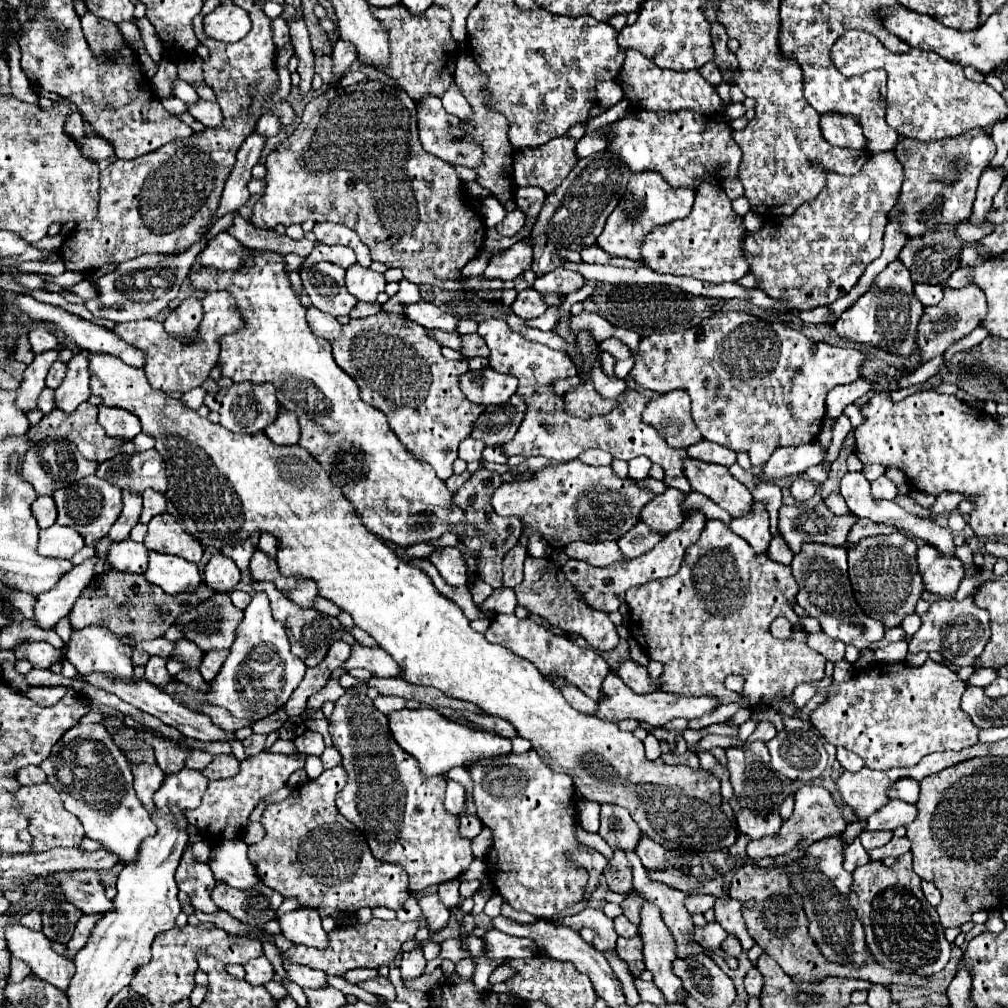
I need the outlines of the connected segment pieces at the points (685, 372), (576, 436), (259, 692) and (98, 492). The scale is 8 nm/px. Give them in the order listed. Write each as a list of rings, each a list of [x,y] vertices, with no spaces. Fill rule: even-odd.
[[[729,311],[725,315],[713,315],[709,319],[703,319],[703,323],[699,327],[687,329],[687,331],[667,333],[667,335],[653,333],[653,335],[641,339],[641,343],[637,347],[637,355],[633,359],[635,359],[635,367],[631,369],[631,377],[633,377],[633,381],[639,387],[643,387],[647,391],[655,391],[655,393],[669,393],[673,389],[685,389],[689,393],[689,397],[691,397],[691,417],[693,417],[697,429],[701,431],[703,439],[713,441],[713,443],[723,445],[723,447],[729,447],[733,451],[745,451],[749,455],[751,463],[755,467],[761,467],[763,463],[767,463],[767,459],[771,457],[771,453],[777,447],[803,445],[803,443],[815,441],[815,437],[817,437],[817,433],[821,431],[821,425],[823,425],[823,417],[825,417],[825,397],[827,397],[827,393],[833,387],[845,385],[845,383],[853,383],[859,377],[859,365],[863,363],[865,353],[859,351],[859,349],[847,349],[847,347],[833,347],[833,345],[825,345],[825,343],[815,343],[815,341],[807,339],[801,331],[795,331],[791,327],[785,327],[783,323],[769,323],[769,321],[763,321],[759,317],[753,317],[749,313]]]
[[[503,319],[481,321],[477,333],[487,341],[487,347],[491,351],[489,365],[495,371],[505,371],[505,373],[517,377],[519,379],[517,393],[527,403],[525,419],[523,419],[517,435],[513,437],[513,441],[503,445],[505,455],[525,455],[525,457],[543,455],[543,457],[551,457],[557,461],[571,461],[591,447],[599,447],[623,461],[631,461],[637,455],[647,455],[653,463],[657,463],[665,469],[665,485],[675,487],[683,493],[691,491],[689,481],[683,475],[683,459],[687,457],[687,451],[669,447],[651,425],[645,425],[641,421],[641,413],[647,403],[647,397],[643,393],[627,389],[625,391],[627,399],[605,417],[591,417],[591,419],[573,417],[573,415],[565,413],[563,397],[557,397],[549,387],[555,379],[565,379],[565,377],[577,375],[575,363],[563,351],[549,349],[547,345],[535,343],[535,341],[527,341],[523,335],[513,331]]]
[[[257,593],[251,599],[251,603],[245,609],[245,617],[235,633],[237,635],[229,649],[229,657],[223,663],[219,675],[209,683],[209,691],[195,691],[189,685],[179,683],[177,695],[179,699],[183,697],[183,705],[193,711],[199,711],[199,703],[209,703],[225,707],[237,719],[249,719],[255,723],[259,721],[259,717],[263,719],[285,705],[285,701],[305,677],[307,667],[289,651],[289,641],[283,623],[271,617],[269,599],[265,593]]]
[[[89,475],[85,479],[79,479],[71,487],[59,489],[53,493],[53,499],[57,503],[57,523],[59,525],[73,525],[85,539],[85,545],[93,547],[97,539],[103,539],[111,525],[117,521],[121,513],[121,489],[113,487],[111,483],[99,479],[97,475]]]

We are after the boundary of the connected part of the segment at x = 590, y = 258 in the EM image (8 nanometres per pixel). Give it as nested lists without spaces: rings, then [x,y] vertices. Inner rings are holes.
[[[597,245],[585,247],[581,251],[581,257],[583,257],[585,263],[601,263],[601,265],[615,265],[615,267],[641,267],[641,263],[635,263],[633,259],[623,259],[623,257],[607,255],[607,251],[603,251]]]

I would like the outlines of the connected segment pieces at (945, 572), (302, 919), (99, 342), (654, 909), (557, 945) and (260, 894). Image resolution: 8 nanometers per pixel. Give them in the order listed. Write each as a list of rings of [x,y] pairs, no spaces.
[[[925,543],[917,551],[917,561],[929,593],[939,597],[953,597],[957,593],[967,569],[955,555],[939,555],[935,547]]]
[[[295,909],[283,917],[279,917],[281,933],[297,943],[315,949],[327,947],[327,933],[321,927],[321,919],[313,909]]]
[[[37,303],[35,309],[29,309],[29,319],[53,323],[65,333],[65,339],[75,343],[79,349],[87,349],[93,353],[103,351],[103,353],[123,359],[123,363],[131,367],[143,369],[143,363],[145,363],[143,351],[139,351],[137,347],[131,347],[127,341],[119,339],[113,331],[99,327],[91,321],[85,321],[77,315],[71,315],[61,307]]]
[[[643,899],[643,907],[641,907],[641,923],[639,923],[639,937],[643,939],[643,959],[645,959],[645,967],[653,973],[653,983],[661,989],[661,993],[665,995],[665,999],[669,1003],[673,1001],[683,1001],[677,991],[681,989],[681,979],[671,971],[671,963],[675,961],[675,939],[673,933],[669,931],[669,927],[665,925],[661,911],[657,905],[649,903],[647,899]]]
[[[495,917],[493,919],[493,927],[503,931],[503,933],[509,933],[509,935],[515,935],[515,937],[529,937],[537,943],[539,951],[547,957],[553,957],[553,959],[561,959],[561,961],[573,961],[573,965],[581,971],[581,973],[587,973],[591,977],[591,983],[595,987],[595,993],[599,997],[605,999],[605,1003],[609,1007],[619,1007],[625,1003],[625,995],[623,995],[623,989],[621,989],[621,983],[619,979],[615,977],[613,969],[609,967],[609,961],[602,952],[597,951],[591,944],[585,942],[578,932],[575,932],[565,925],[555,925],[553,921],[545,921],[545,919],[537,919],[535,923],[517,923],[513,919],[505,919],[505,917]]]
[[[217,883],[217,887],[211,891],[211,899],[219,909],[249,925],[263,925],[275,919],[277,909],[283,903],[283,897],[263,883],[245,891]]]

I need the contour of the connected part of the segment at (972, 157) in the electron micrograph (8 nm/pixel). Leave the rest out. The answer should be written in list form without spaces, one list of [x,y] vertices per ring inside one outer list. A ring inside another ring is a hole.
[[[971,129],[953,139],[919,143],[919,139],[901,139],[895,155],[905,169],[905,181],[899,195],[901,211],[891,211],[889,219],[899,219],[907,237],[919,237],[939,223],[963,223],[973,209],[977,181],[987,169],[995,143],[985,129]]]

